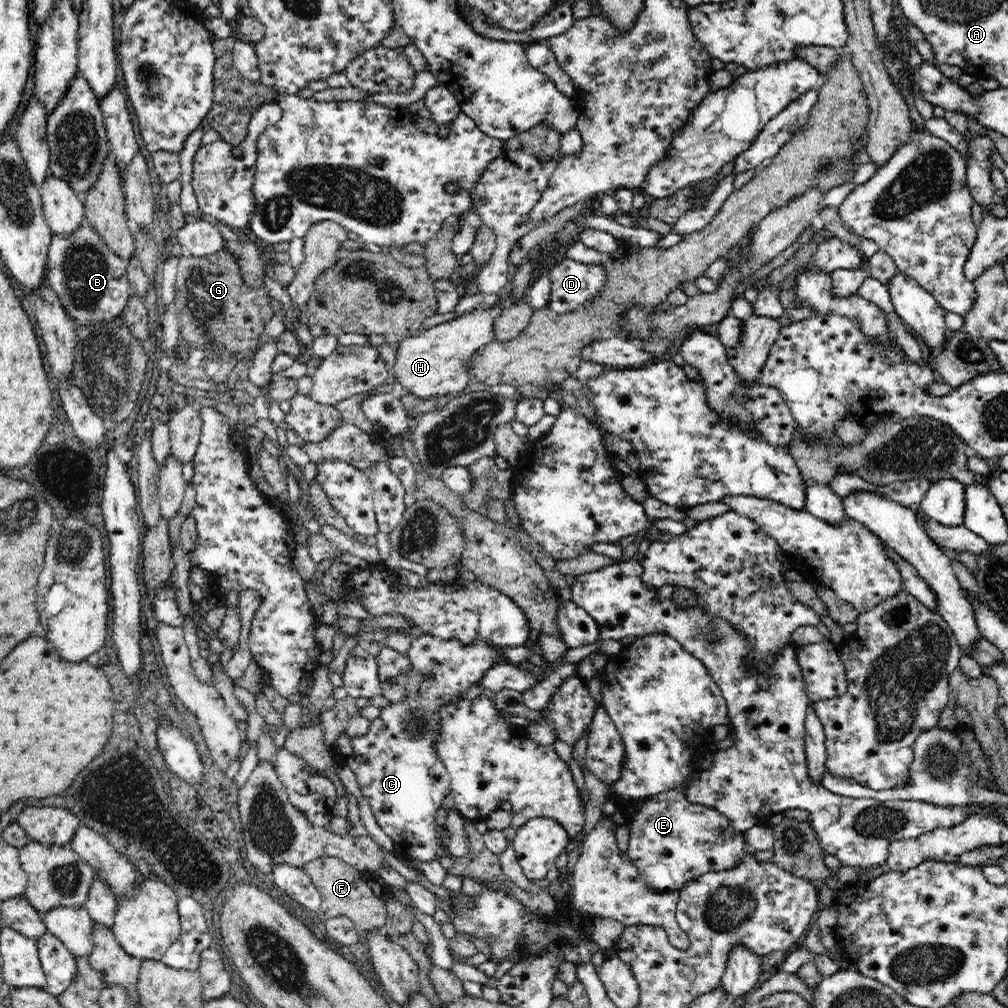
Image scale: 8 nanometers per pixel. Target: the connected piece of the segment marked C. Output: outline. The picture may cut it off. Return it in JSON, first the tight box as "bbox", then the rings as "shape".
{"bbox":[334,635,533,862],"shape":[[[422,635],[414,638],[406,656],[412,669],[422,677],[416,696],[406,696],[396,703],[390,701],[387,708],[381,710],[381,716],[371,720],[368,732],[356,738],[347,738],[340,734],[336,739],[334,762],[336,765],[348,766],[354,773],[360,792],[368,800],[371,810],[380,828],[393,840],[399,853],[418,862],[430,862],[436,860],[438,854],[438,824],[434,821],[438,808],[445,806],[449,801],[451,791],[450,774],[445,765],[436,754],[435,746],[442,737],[442,712],[447,706],[454,706],[466,694],[470,688],[483,681],[484,674],[496,665],[500,660],[509,661],[512,664],[528,662],[532,658],[533,651],[523,646],[496,647],[488,640],[474,639],[472,644],[462,644],[460,639],[438,639],[432,635]]]}

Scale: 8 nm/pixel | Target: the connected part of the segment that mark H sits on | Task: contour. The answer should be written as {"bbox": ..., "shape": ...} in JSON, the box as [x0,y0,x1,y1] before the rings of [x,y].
{"bbox":[392,304,502,398],"shape":[[[496,304],[433,326],[423,334],[405,338],[397,345],[392,372],[398,391],[403,386],[414,396],[432,398],[464,390],[472,381],[470,360],[483,346],[495,340],[495,318],[502,312],[502,304]]]}

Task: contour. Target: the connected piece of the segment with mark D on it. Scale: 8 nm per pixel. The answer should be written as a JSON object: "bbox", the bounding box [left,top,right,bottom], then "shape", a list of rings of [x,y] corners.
{"bbox":[548,258,605,314],"shape":[[[571,258],[555,264],[550,272],[551,296],[548,307],[558,314],[568,314],[588,306],[605,286],[604,265],[585,265]]]}

